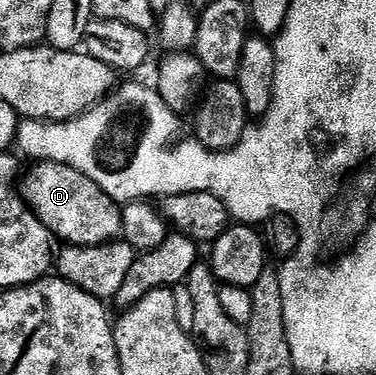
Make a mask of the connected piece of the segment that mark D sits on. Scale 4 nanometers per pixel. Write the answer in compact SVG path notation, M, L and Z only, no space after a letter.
M40 161L32 168L21 184L24 200L58 241L67 246L97 246L111 243L122 233L122 209L97 182L63 163Z

